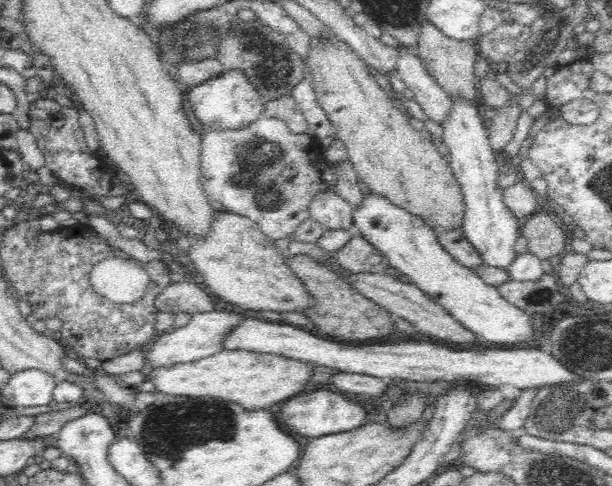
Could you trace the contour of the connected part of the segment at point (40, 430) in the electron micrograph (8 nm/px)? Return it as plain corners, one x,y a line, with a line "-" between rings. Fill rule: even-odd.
76,405
64,411
53,411
39,414
34,418
34,423
27,433
23,435
25,439
36,439
38,437
55,438
59,429
62,429
70,420
82,417
88,411

